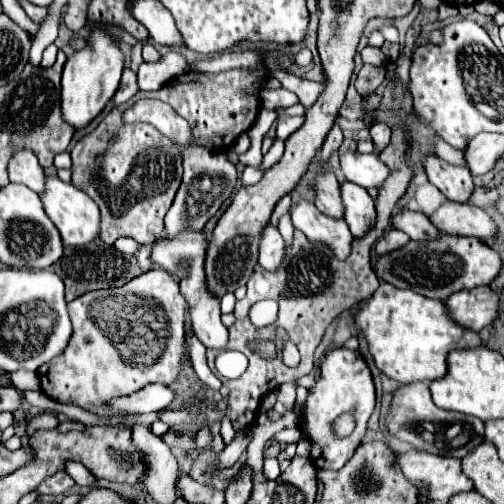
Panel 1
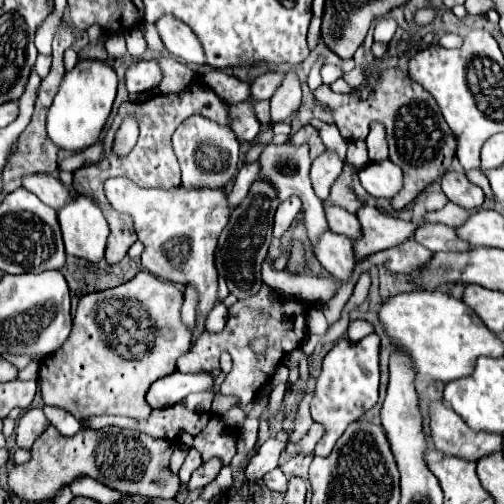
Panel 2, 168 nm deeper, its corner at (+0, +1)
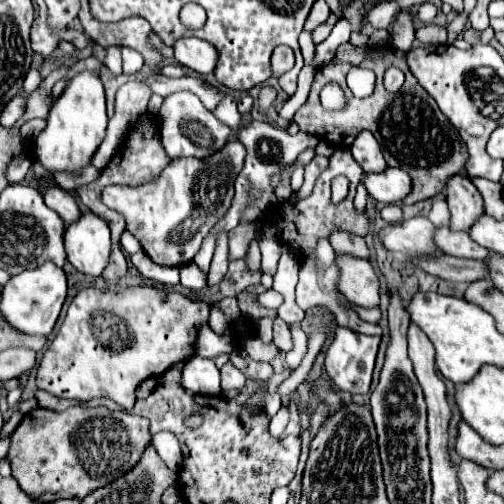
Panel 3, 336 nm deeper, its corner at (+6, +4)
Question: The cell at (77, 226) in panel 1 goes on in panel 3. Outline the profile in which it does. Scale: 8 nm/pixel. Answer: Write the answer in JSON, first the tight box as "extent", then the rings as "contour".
{"extent":[65,211,111,277],"contour":[[[85,211],[79,221],[67,225],[65,251],[79,273],[99,277],[111,257],[111,231],[105,221]]]}

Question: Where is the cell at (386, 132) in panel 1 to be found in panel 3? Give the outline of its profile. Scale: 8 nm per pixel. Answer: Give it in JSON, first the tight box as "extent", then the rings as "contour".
{"extent":[351,131,387,173],"contour":[[[361,131],[357,135],[357,139],[351,145],[351,153],[365,173],[381,173],[387,169],[381,147],[369,131]]]}

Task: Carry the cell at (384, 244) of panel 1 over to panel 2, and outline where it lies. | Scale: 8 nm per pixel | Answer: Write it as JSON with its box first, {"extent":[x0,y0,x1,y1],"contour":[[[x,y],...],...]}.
{"extent":[353,238,433,278],"contour":[[[409,238],[395,248],[381,250],[381,252],[371,254],[365,260],[357,262],[353,276],[359,278],[363,274],[363,270],[369,270],[371,266],[385,266],[387,270],[397,272],[397,274],[411,274],[415,268],[421,268],[425,262],[429,262],[431,254],[433,254],[431,250],[423,248],[413,238]]]}

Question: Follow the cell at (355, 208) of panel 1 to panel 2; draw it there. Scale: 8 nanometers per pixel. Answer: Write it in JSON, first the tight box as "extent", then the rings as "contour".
{"extent":[353,202,417,260],"contour":[[[363,202],[357,210],[357,218],[361,222],[361,236],[353,242],[353,252],[357,260],[401,244],[403,240],[413,236],[417,228],[413,222],[403,222],[389,214],[383,214],[367,202]]]}

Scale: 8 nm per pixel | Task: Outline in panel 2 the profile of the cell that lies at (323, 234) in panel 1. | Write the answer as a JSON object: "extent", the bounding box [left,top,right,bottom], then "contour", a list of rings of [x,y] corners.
{"extent":[313,232,357,282],"contour":[[[323,232],[313,244],[313,252],[321,266],[339,282],[347,280],[353,272],[353,266],[357,264],[357,260],[353,258],[353,242],[347,240],[347,236],[333,232]]]}

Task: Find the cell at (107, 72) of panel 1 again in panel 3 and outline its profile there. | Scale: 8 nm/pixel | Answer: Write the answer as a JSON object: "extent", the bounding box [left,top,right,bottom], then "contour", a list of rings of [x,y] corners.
{"extent":[31,71,107,175],"contour":[[[83,71],[75,75],[63,95],[53,103],[51,113],[47,117],[47,127],[37,135],[33,143],[31,155],[33,161],[41,163],[49,173],[67,171],[79,175],[83,167],[91,165],[91,159],[105,139],[107,129],[107,113],[105,113],[105,91],[103,83],[95,73]]]}

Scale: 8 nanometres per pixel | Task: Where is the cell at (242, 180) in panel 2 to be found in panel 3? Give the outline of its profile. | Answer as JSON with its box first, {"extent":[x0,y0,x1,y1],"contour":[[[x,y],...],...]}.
{"extent":[209,233,227,285],"contour":[[[223,233],[217,241],[217,249],[215,249],[215,257],[211,261],[211,269],[209,269],[209,285],[217,285],[221,283],[221,279],[227,273],[227,233]]]}

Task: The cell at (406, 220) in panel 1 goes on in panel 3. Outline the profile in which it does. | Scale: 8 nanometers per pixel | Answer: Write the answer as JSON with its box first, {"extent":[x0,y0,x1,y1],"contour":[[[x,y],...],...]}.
{"extent":[435,227,491,261],"contour":[[[439,227],[435,231],[435,243],[437,243],[439,249],[443,249],[443,253],[455,255],[455,257],[465,257],[465,259],[481,259],[481,261],[485,261],[485,257],[489,257],[489,253],[491,253],[485,247],[477,245],[469,237],[469,233],[451,231],[449,227]]]}

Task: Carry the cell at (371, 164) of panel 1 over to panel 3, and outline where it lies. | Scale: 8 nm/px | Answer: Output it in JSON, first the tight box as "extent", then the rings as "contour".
{"extent":[363,167,411,203],"contour":[[[387,167],[383,173],[369,173],[363,177],[369,195],[379,203],[401,203],[411,189],[411,177],[403,169]]]}

